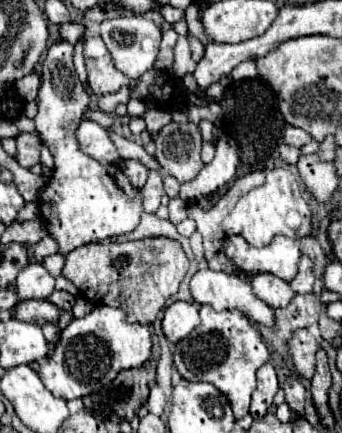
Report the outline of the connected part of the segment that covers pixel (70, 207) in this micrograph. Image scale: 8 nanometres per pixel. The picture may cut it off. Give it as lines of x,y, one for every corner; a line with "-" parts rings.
58,39
50,45
48,55
42,63
42,83
36,97
38,115
34,117
36,131
54,155
56,165
54,175
44,187
38,203
48,233
58,241
62,255
68,255
80,245
104,241
112,235
132,231
138,225
142,213
140,189
130,185
122,169
116,165
100,165
96,159
84,155
78,149
74,131
78,129
82,113
88,109
90,99
74,71
72,55
74,45
64,39

